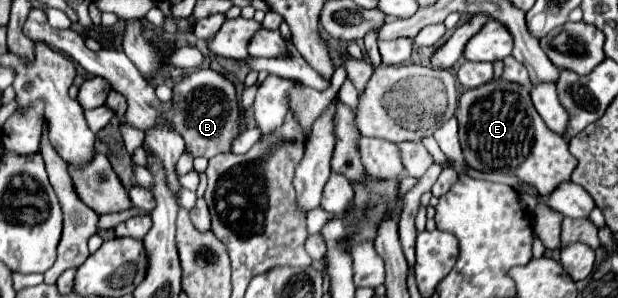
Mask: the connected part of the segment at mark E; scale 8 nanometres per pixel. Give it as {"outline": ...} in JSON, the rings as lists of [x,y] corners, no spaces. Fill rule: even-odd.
{"outline":[[[498,78],[474,90],[466,90],[460,96],[456,118],[460,126],[460,146],[468,166],[484,172],[518,176],[536,186],[542,196],[564,180],[570,180],[570,174],[578,164],[570,154],[564,136],[552,132],[536,112],[530,90],[516,82]]]}

